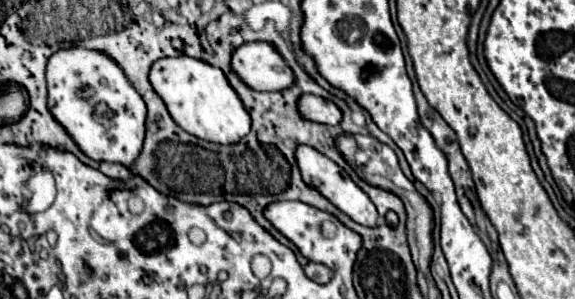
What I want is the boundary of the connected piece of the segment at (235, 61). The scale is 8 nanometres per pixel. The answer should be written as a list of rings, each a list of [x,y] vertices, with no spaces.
[[[244,43],[232,53],[230,67],[254,91],[282,91],[292,87],[294,75],[270,43]]]

